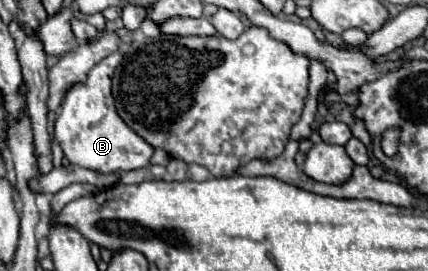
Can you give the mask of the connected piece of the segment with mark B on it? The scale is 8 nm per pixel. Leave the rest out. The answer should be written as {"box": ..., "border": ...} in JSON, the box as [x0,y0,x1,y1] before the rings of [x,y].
{"box":[55,51,153,173],"border":[[[115,51],[115,55],[109,55],[107,59],[99,61],[87,75],[83,83],[75,83],[67,89],[61,111],[55,119],[55,139],[61,145],[65,157],[71,161],[71,165],[103,171],[103,173],[119,173],[119,171],[131,171],[141,169],[149,163],[153,155],[153,147],[123,123],[115,111],[115,101],[111,95],[111,75],[115,67],[121,64],[123,53]]]}

